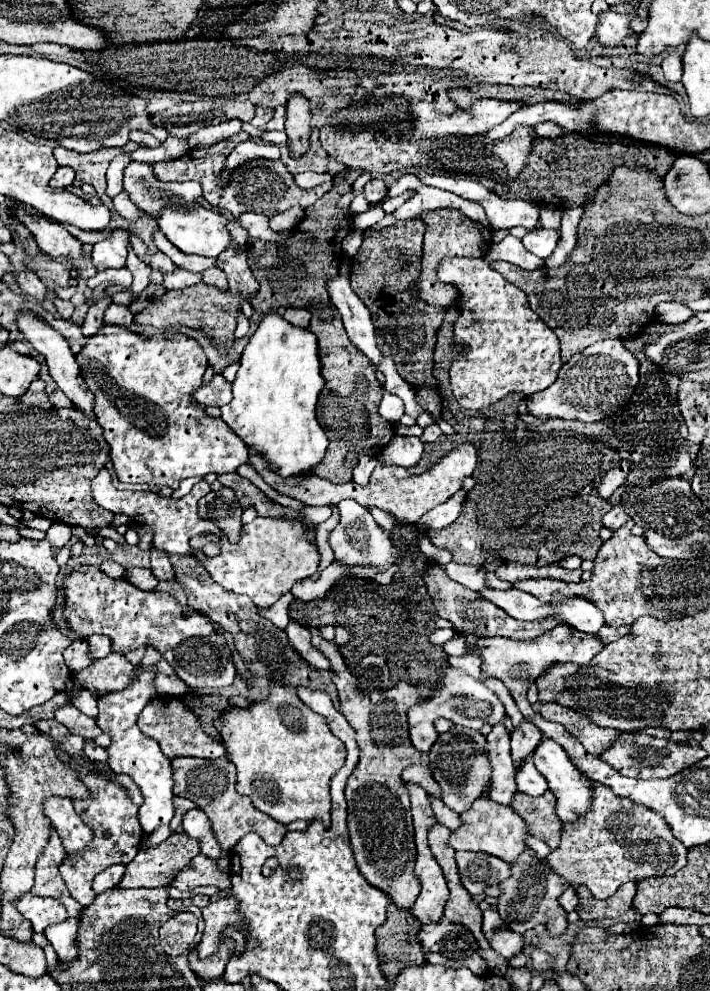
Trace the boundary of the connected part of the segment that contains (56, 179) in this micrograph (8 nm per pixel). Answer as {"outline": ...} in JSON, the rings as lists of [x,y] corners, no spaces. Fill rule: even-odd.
{"outline":[[[59,167],[57,173],[53,175],[53,179],[49,181],[49,185],[51,185],[51,187],[59,187],[59,189],[67,189],[67,187],[71,187],[73,179],[75,179],[73,169],[69,169],[69,167]]]}

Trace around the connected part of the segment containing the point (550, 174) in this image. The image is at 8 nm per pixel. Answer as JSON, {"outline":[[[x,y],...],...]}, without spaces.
{"outline":[[[565,133],[557,139],[535,139],[533,153],[529,155],[529,165],[523,169],[521,177],[517,177],[517,181],[511,185],[499,187],[495,193],[503,199],[525,199],[525,201],[541,199],[539,203],[551,203],[561,209],[573,209],[573,207],[583,207],[587,203],[587,195],[595,187],[599,187],[605,181],[605,177],[609,177],[609,173],[613,173],[613,169],[619,165],[637,167],[637,163],[639,163],[640,166],[650,167],[655,173],[659,173],[659,177],[665,177],[665,173],[671,169],[673,161],[675,161],[675,155],[663,147],[625,147],[621,143],[595,145],[587,137],[581,137],[579,133]]]}

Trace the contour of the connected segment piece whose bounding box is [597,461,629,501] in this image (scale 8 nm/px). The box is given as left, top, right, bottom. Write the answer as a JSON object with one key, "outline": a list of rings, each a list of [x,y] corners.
{"outline":[[[623,461],[621,465],[617,465],[617,469],[611,469],[611,471],[603,477],[603,481],[601,481],[599,489],[597,489],[597,491],[599,491],[599,497],[605,499],[605,501],[609,501],[611,495],[615,493],[615,489],[621,487],[621,485],[625,485],[627,475],[629,475],[629,465],[627,465],[627,461]]]}

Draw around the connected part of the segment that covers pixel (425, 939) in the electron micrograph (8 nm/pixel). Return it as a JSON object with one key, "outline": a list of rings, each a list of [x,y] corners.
{"outline":[[[439,921],[437,925],[423,925],[417,933],[417,939],[425,951],[427,963],[445,965],[451,969],[467,967],[475,975],[487,971],[485,961],[477,955],[477,941],[473,935],[463,929],[463,925],[453,925]]]}

